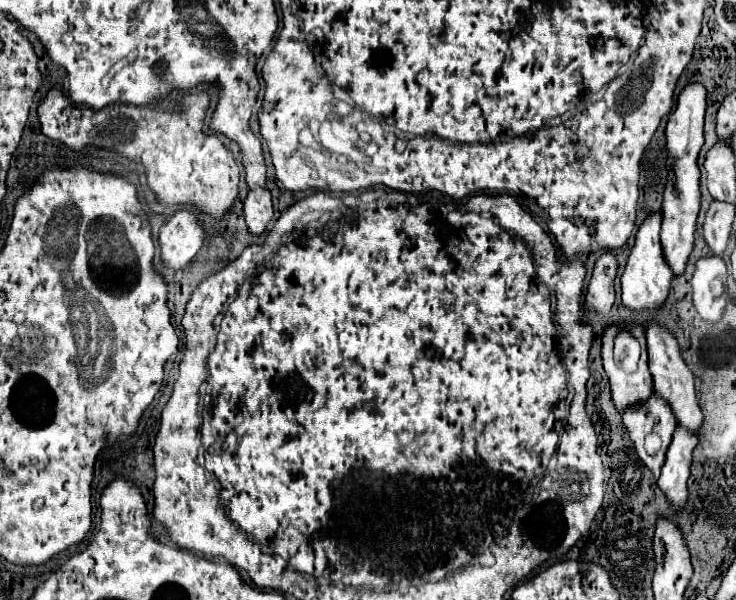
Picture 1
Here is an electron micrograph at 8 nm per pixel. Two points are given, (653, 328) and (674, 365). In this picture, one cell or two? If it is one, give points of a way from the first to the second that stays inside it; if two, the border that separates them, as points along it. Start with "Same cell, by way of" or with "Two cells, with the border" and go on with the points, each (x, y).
Same cell, by way of (672, 345)

